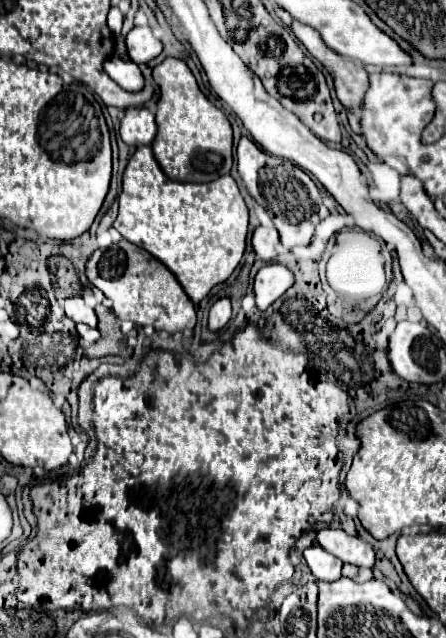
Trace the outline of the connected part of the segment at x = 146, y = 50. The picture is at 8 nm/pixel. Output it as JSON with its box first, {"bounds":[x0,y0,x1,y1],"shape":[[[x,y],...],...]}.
{"bounds":[125,27,163,65],"shape":[[[133,27],[125,39],[127,53],[137,65],[149,63],[163,51],[163,43],[151,33],[149,27]]]}

